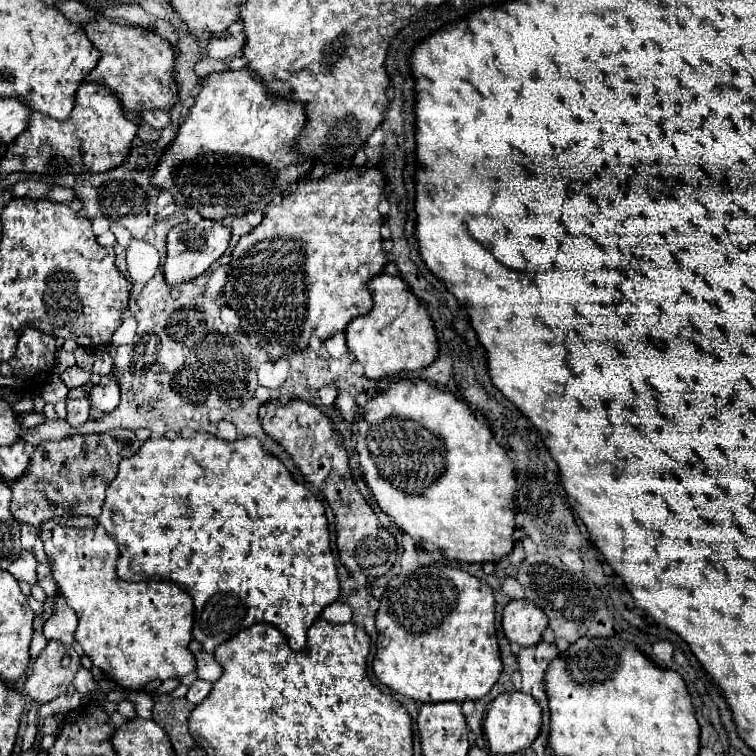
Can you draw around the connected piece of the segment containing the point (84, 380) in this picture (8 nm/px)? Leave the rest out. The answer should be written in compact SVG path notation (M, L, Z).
M77 365L69 367L63 375L61 375L61 381L67 385L67 387L79 387L79 385L87 385L89 383L89 377L91 373L79 369Z

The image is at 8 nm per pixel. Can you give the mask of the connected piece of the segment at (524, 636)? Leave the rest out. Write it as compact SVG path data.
M513 599L503 609L501 625L509 643L531 647L541 641L541 633L547 627L547 617L533 601Z

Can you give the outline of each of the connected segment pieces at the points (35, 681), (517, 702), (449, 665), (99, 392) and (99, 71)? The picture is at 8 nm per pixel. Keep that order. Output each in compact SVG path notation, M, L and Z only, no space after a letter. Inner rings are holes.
M49 641L31 667L31 675L25 683L25 693L37 703L49 703L67 691L79 667L81 657L75 651L67 649L59 641ZM65 651L71 653L71 663L67 667L61 667Z
M521 691L501 693L489 703L489 711L483 723L487 745L493 753L517 753L533 743L533 739L539 735L541 729L541 709L537 701Z
M425 567L423 573L395 575L379 599L377 653L373 671L389 689L423 703L477 701L495 685L503 665L495 637L495 599L491 587L455 567Z
M103 375L97 385L91 387L91 407L99 413L111 413L119 405L119 385L113 375Z
M113 19L89 21L81 27L93 47L101 53L97 67L85 77L85 81L103 83L109 87L117 95L121 107L127 111L173 107L177 101L177 85L171 79L175 67L175 51L167 41L145 27L121 25Z

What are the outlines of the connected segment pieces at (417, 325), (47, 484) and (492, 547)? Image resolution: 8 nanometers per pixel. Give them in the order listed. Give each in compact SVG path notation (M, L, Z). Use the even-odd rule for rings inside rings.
M377 275L369 281L373 307L365 317L353 319L347 329L349 353L365 369L365 377L383 379L399 371L417 371L431 365L439 353L435 329L425 305L407 289L401 277Z
M115 429L99 435L73 435L61 441L39 443L33 451L27 473L11 483L11 515L21 525L33 527L41 527L55 517L97 517L101 513L105 489L117 475L119 461L137 453L139 447L141 441L129 429Z
M423 379L391 383L389 389L377 393L367 403L365 413L359 417L355 451L363 479L381 511L425 551L467 563L497 563L503 555L511 553L515 529L515 511L511 505L515 497L513 463L505 455L505 449L493 439L489 427L477 421L469 405L453 393L439 391ZM429 431L439 437L447 453L429 453Z

